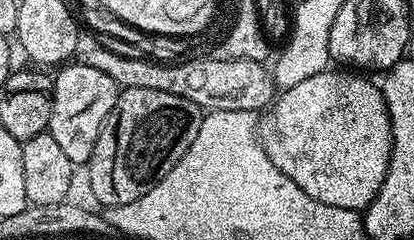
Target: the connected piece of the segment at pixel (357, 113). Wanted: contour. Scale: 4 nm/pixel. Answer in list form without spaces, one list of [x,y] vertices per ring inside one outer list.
[[[326,69],[315,73],[315,77],[307,77],[307,81],[303,81],[294,87],[284,88],[269,104],[267,110],[259,119],[259,138],[263,149],[267,153],[267,157],[271,157],[271,165],[275,165],[275,169],[279,169],[279,173],[287,173],[287,177],[291,177],[291,181],[295,181],[295,185],[299,185],[299,189],[303,189],[303,193],[307,193],[307,197],[315,197],[315,201],[319,201],[323,205],[335,205],[339,209],[347,209],[358,213],[364,212],[369,207],[371,201],[379,193],[379,189],[383,185],[383,177],[387,173],[387,165],[389,164],[389,154],[391,153],[391,145],[393,144],[393,134],[391,133],[391,121],[389,120],[389,110],[385,104],[385,98],[381,92],[380,86],[375,82],[372,83],[361,73],[350,73],[345,69]]]

